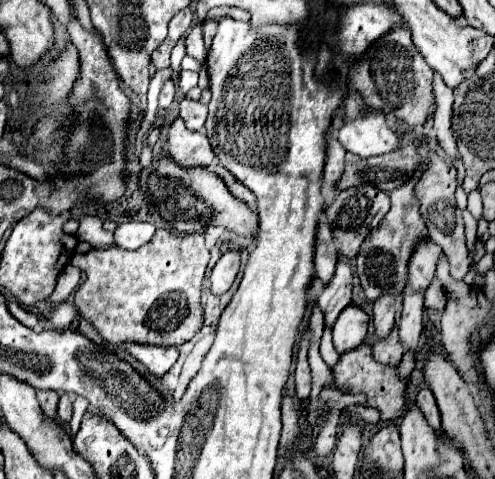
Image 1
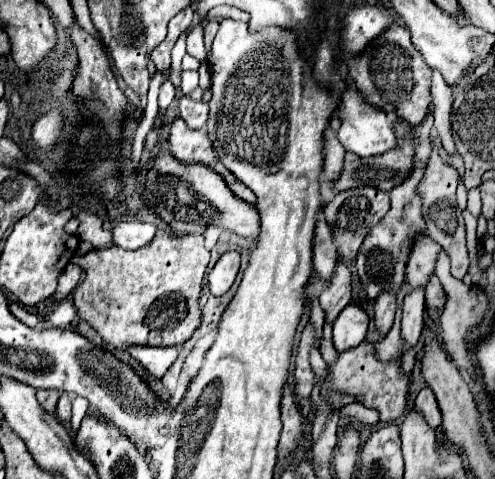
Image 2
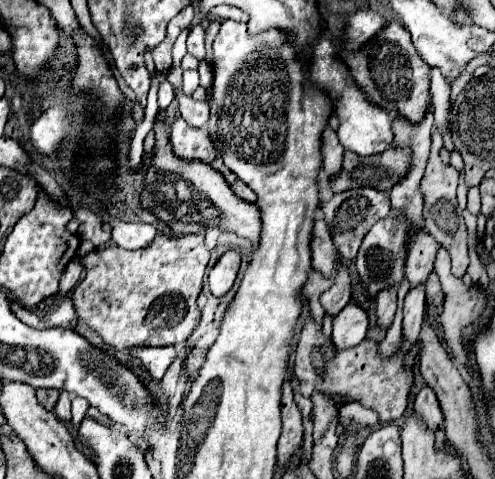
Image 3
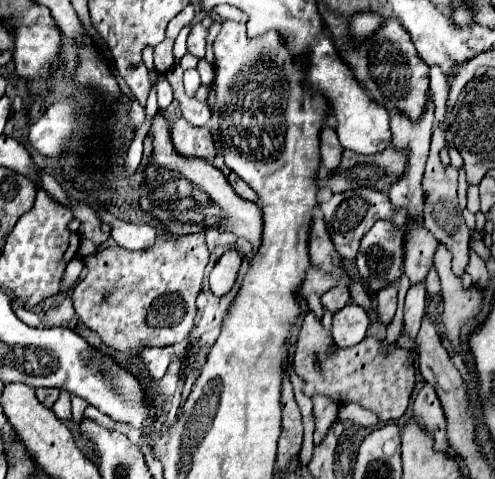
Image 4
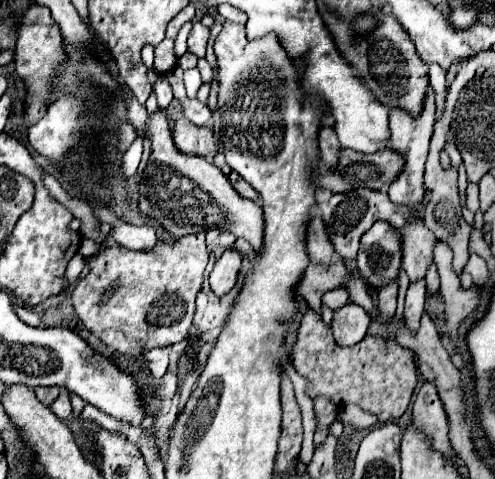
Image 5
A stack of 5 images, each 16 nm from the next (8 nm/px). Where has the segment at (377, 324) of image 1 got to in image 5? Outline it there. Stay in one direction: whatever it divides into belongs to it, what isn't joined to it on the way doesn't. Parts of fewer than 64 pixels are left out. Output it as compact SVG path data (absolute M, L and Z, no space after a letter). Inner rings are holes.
M388 284L388 286L380 288L380 292L378 292L376 304L378 304L378 310L380 310L384 322L390 320L396 312L396 294L398 294L398 284Z

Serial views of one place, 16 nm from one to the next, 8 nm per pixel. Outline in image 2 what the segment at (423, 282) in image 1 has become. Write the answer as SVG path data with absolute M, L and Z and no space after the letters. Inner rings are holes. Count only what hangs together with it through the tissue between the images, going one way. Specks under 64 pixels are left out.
M428 234L418 236L416 244L418 246L414 248L408 260L408 283L413 289L426 288L430 278L434 276L434 268L436 268L434 264L442 248Z

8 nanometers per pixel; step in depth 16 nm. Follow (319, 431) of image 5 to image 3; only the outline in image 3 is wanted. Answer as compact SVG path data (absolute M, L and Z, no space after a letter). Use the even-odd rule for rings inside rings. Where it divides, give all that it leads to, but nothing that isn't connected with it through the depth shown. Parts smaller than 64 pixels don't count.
M318 390L310 396L310 400L314 402L314 442L318 442L320 436L324 434L324 430L328 428L330 420L334 418L336 408L330 400L322 400Z

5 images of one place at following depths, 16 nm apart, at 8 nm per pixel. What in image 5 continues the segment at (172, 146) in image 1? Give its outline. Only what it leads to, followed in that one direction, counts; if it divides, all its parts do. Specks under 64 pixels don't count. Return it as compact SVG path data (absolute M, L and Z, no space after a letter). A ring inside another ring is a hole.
M186 118L176 120L172 138L174 138L174 146L184 154L196 154L212 160L214 154L218 152L212 132L208 132L208 128L190 124Z

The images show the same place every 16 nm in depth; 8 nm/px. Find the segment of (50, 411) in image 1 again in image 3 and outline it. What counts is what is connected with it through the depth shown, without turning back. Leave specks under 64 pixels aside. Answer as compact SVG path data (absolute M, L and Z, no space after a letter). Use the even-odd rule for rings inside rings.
M36 390L36 396L38 396L38 400L40 400L40 404L48 410L48 412L52 412L54 410L54 404L56 404L56 400L58 400L58 394L60 392L56 392L56 390Z

